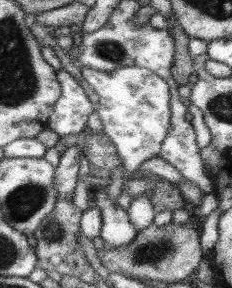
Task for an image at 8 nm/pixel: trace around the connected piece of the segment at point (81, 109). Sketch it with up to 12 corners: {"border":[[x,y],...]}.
{"border":[[55,74],[60,97],[48,117],[59,137],[86,127],[92,103],[71,74]]}

